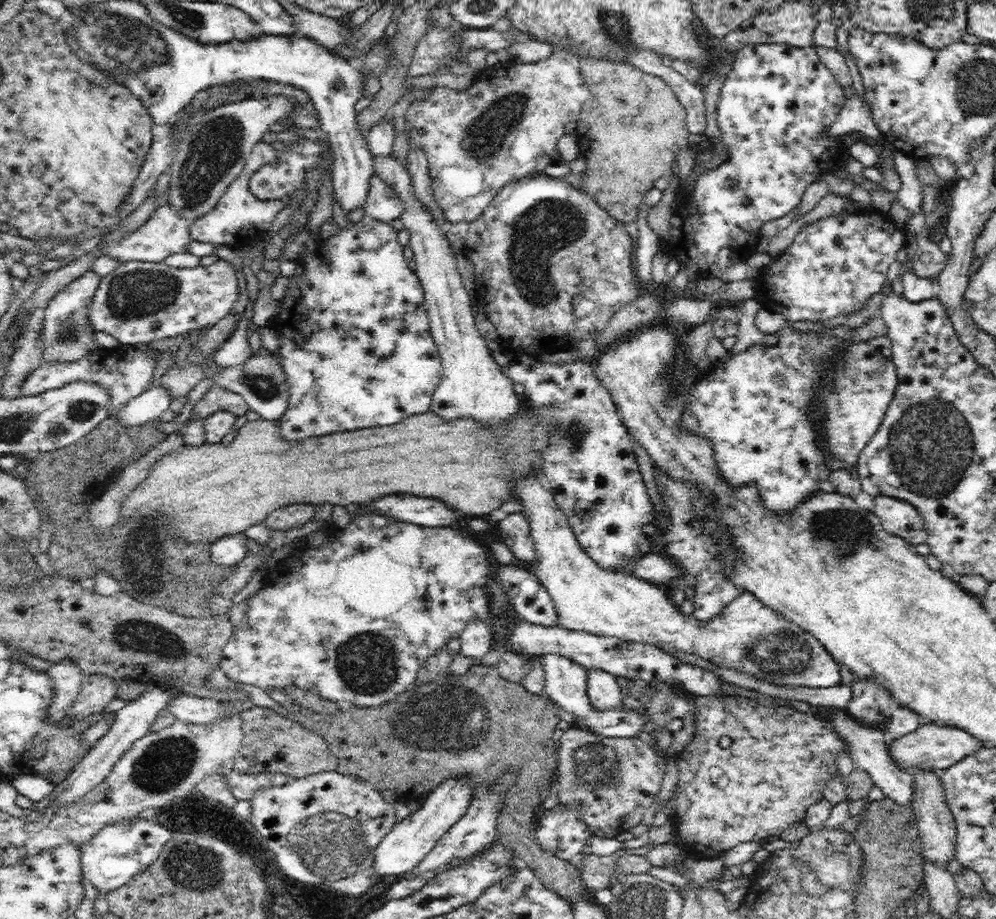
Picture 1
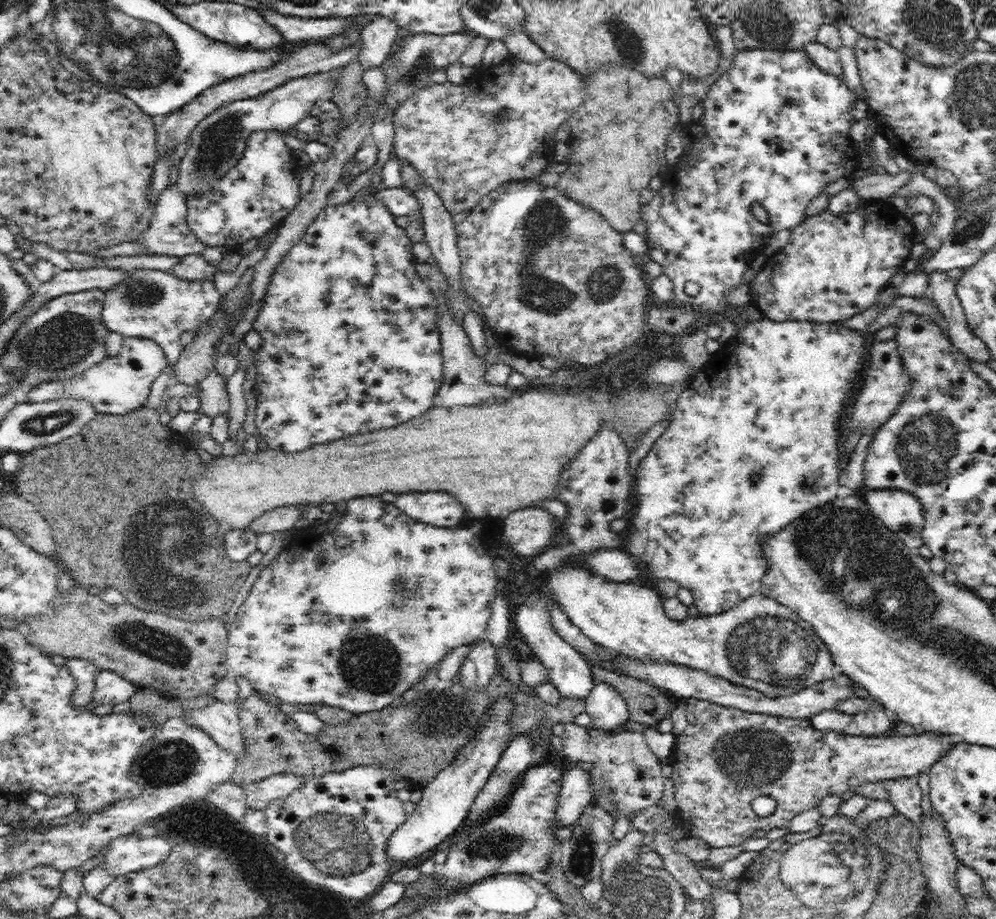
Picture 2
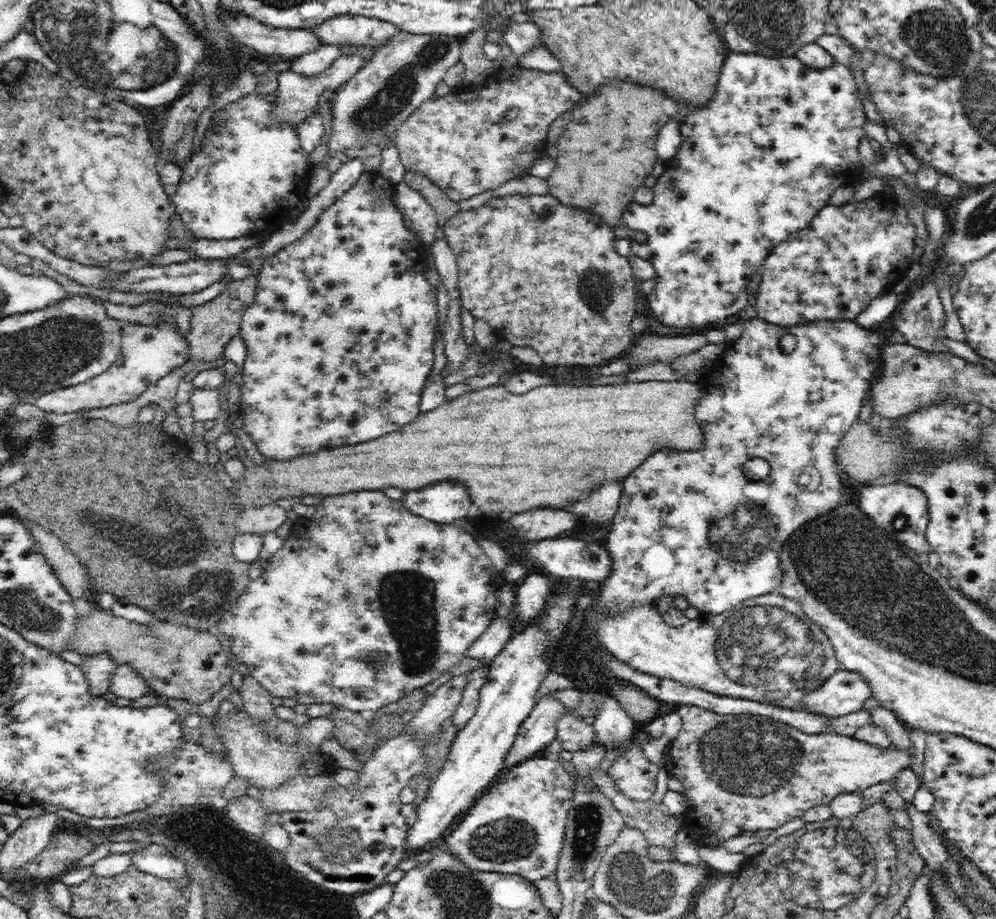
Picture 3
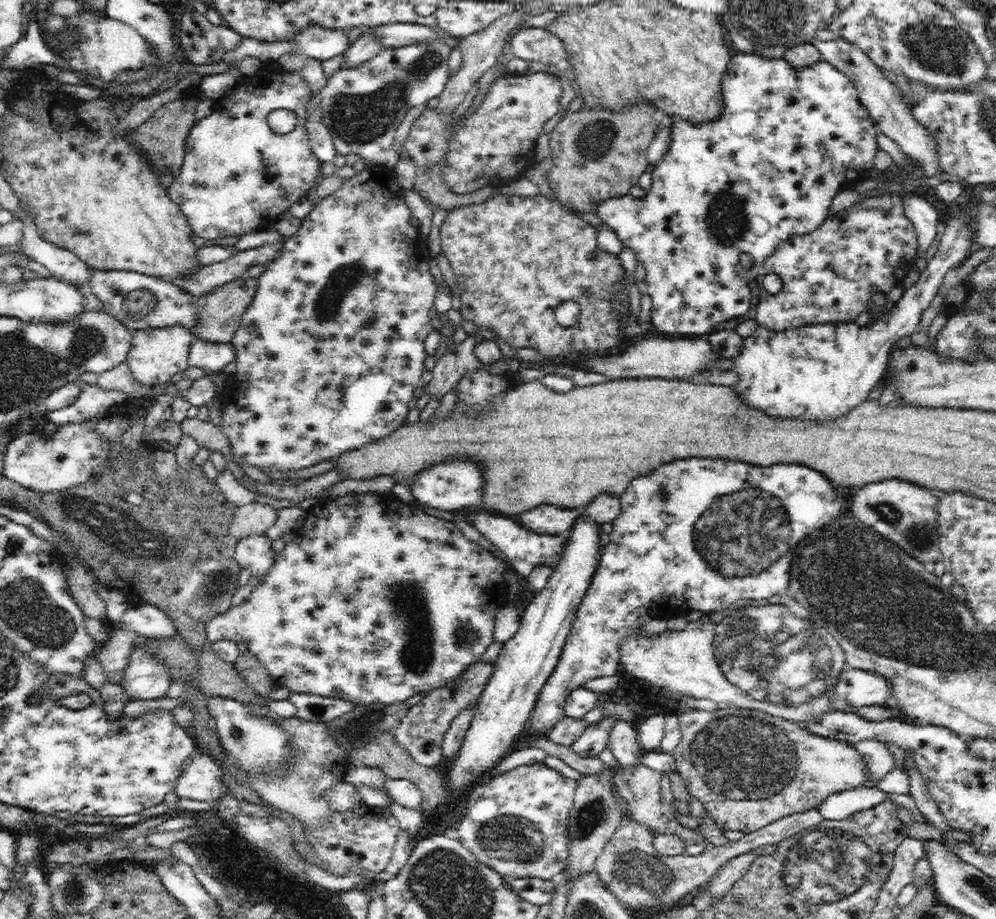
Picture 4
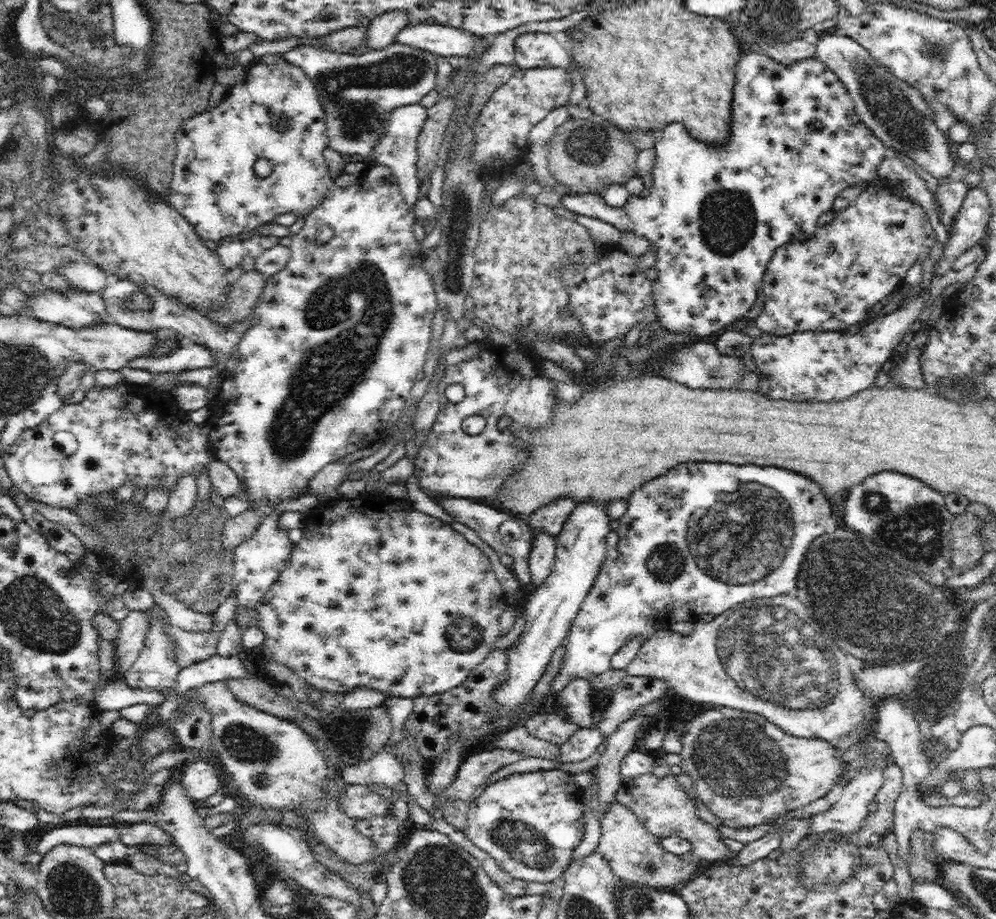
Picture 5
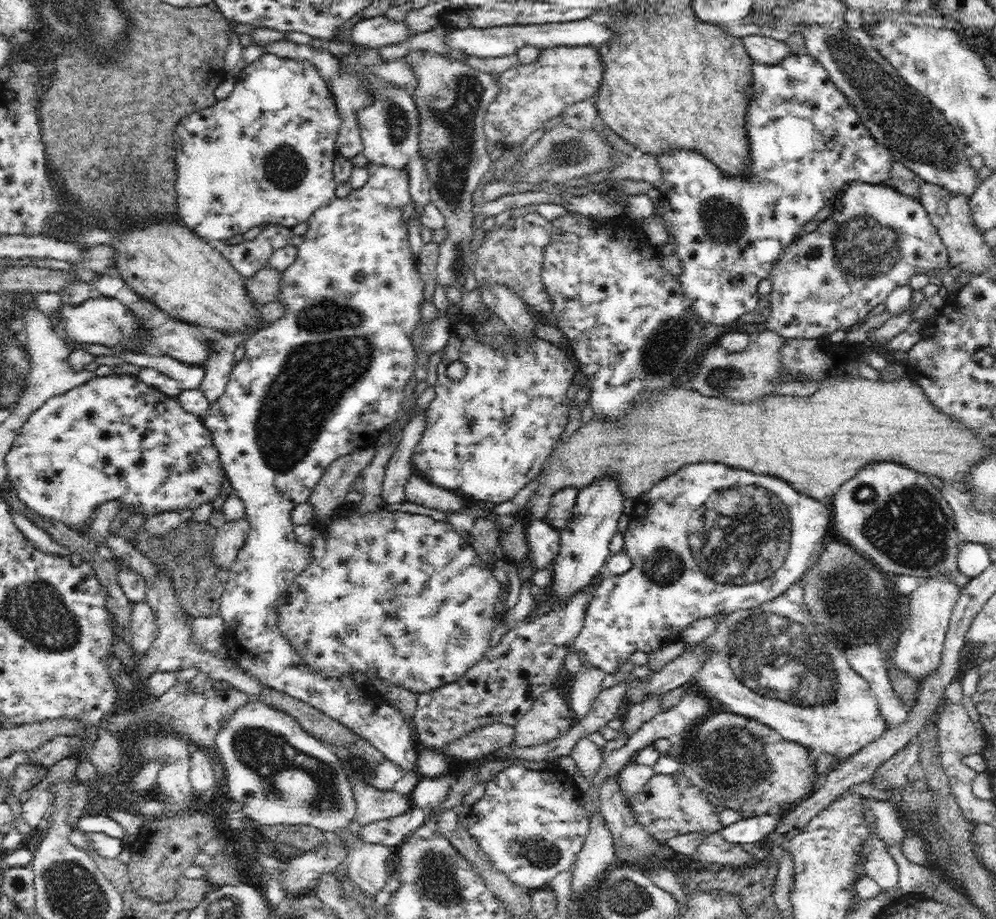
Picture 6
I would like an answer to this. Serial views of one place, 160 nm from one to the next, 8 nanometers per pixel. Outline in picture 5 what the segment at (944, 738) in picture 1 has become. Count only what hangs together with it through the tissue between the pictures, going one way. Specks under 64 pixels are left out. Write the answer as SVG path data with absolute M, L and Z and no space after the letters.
M734 707L711 708L703 714L690 716L690 720L686 719L685 722L679 724L682 748L676 772L690 776L690 780L694 781L696 801L707 806L724 826L738 830L750 828L775 821L794 809L802 810L809 802L826 797L846 776L846 762L838 757L834 744L821 738L786 734L760 714Z

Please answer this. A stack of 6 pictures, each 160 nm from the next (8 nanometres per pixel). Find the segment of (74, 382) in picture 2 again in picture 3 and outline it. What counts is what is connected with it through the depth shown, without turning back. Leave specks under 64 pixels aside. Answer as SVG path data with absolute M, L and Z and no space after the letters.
M123 324L119 338L120 350L124 356L122 364L118 366L112 363L104 372L84 382L41 393L32 403L55 414L128 404L142 395L148 386L170 374L172 368L184 366L188 356L187 339L186 336L178 335L178 331L176 326L158 328L152 325Z

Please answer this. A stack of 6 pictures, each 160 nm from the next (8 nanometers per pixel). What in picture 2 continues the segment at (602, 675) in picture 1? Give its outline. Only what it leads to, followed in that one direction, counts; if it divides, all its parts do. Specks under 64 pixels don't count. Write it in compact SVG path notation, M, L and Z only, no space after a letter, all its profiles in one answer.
M595 680L592 691L585 698L585 705L585 712L592 719L590 727L608 732L625 729L629 713L625 698L616 691L616 687Z

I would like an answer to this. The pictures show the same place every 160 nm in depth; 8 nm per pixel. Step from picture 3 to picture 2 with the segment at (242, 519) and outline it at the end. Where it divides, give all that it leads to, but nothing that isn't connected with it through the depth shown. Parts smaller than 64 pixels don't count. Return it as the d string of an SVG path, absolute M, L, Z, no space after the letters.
M297 505L276 507L259 516L251 524L255 533L285 532L291 528L297 528L296 522L302 520L302 508Z

